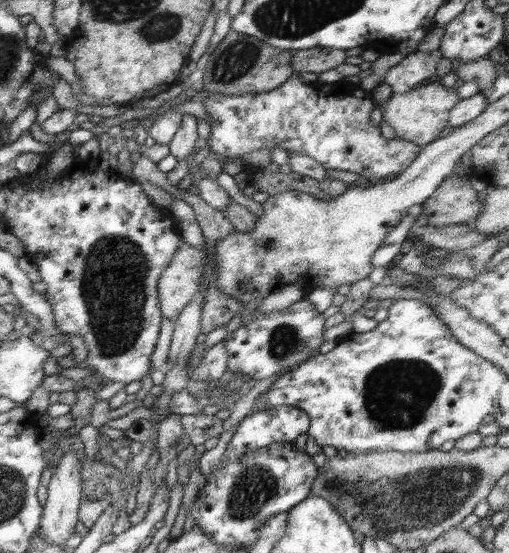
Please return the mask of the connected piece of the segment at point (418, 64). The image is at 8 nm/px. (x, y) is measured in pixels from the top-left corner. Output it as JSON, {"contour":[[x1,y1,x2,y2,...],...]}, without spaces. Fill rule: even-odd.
{"contour":[[439,49,433,53,417,50,391,67,384,75,384,82,392,88,394,94,409,92,415,87,435,79,436,64,442,57,445,56,442,56]]}

